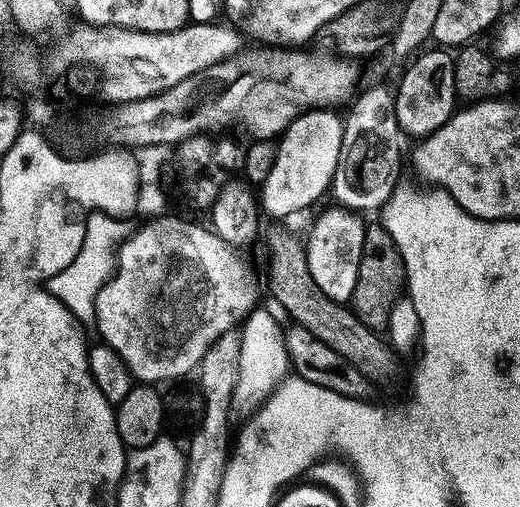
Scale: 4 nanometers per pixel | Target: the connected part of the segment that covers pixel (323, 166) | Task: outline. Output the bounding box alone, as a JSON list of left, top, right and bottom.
[258,108,344,218]

